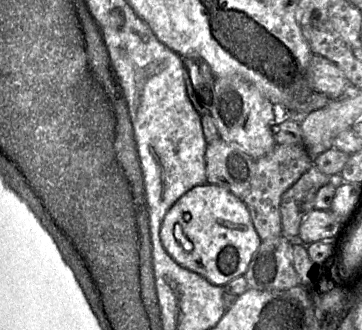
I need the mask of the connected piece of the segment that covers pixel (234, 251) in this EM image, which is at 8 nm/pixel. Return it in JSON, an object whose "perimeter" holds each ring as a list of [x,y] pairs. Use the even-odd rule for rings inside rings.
{"perimeter":[[[207,183],[189,190],[173,204],[164,217],[160,238],[179,265],[217,286],[244,275],[262,242],[246,204],[228,190]]]}

